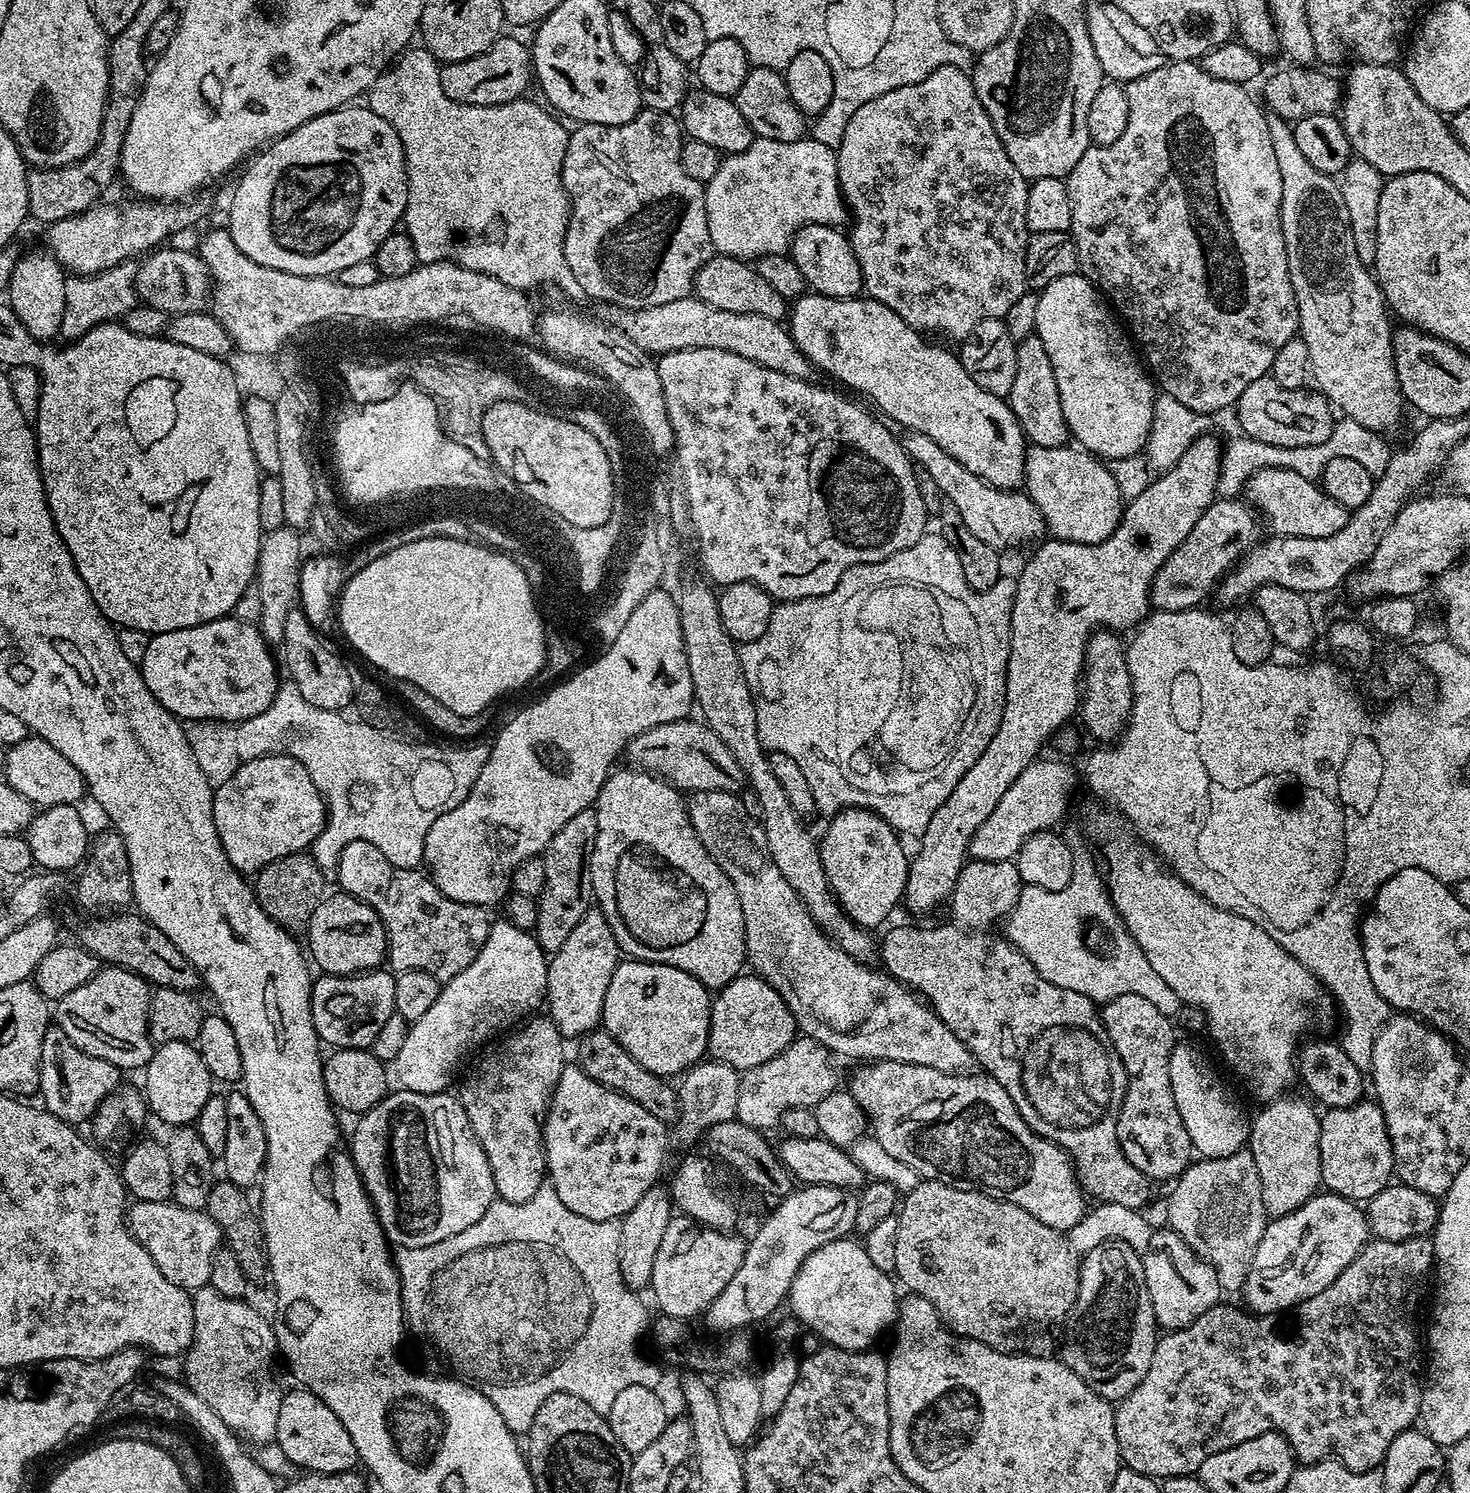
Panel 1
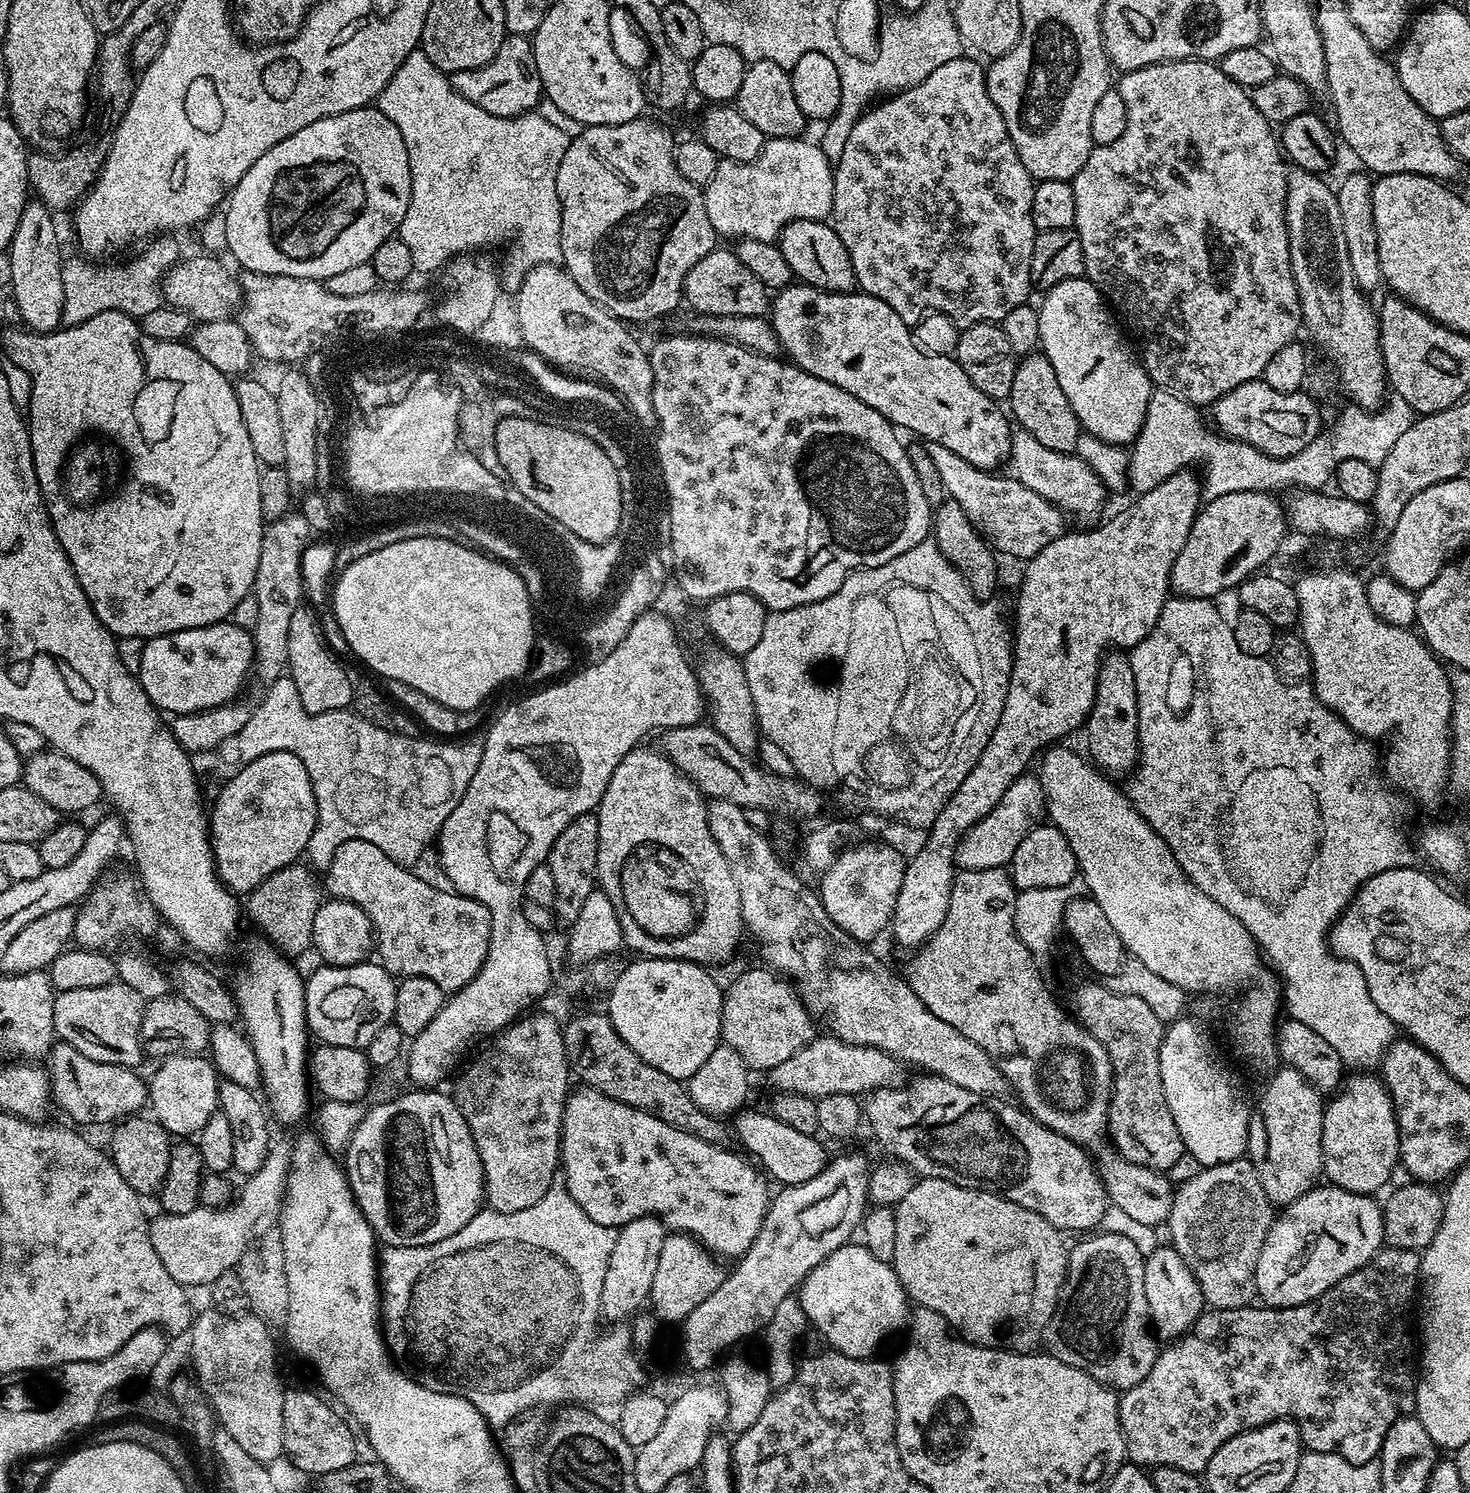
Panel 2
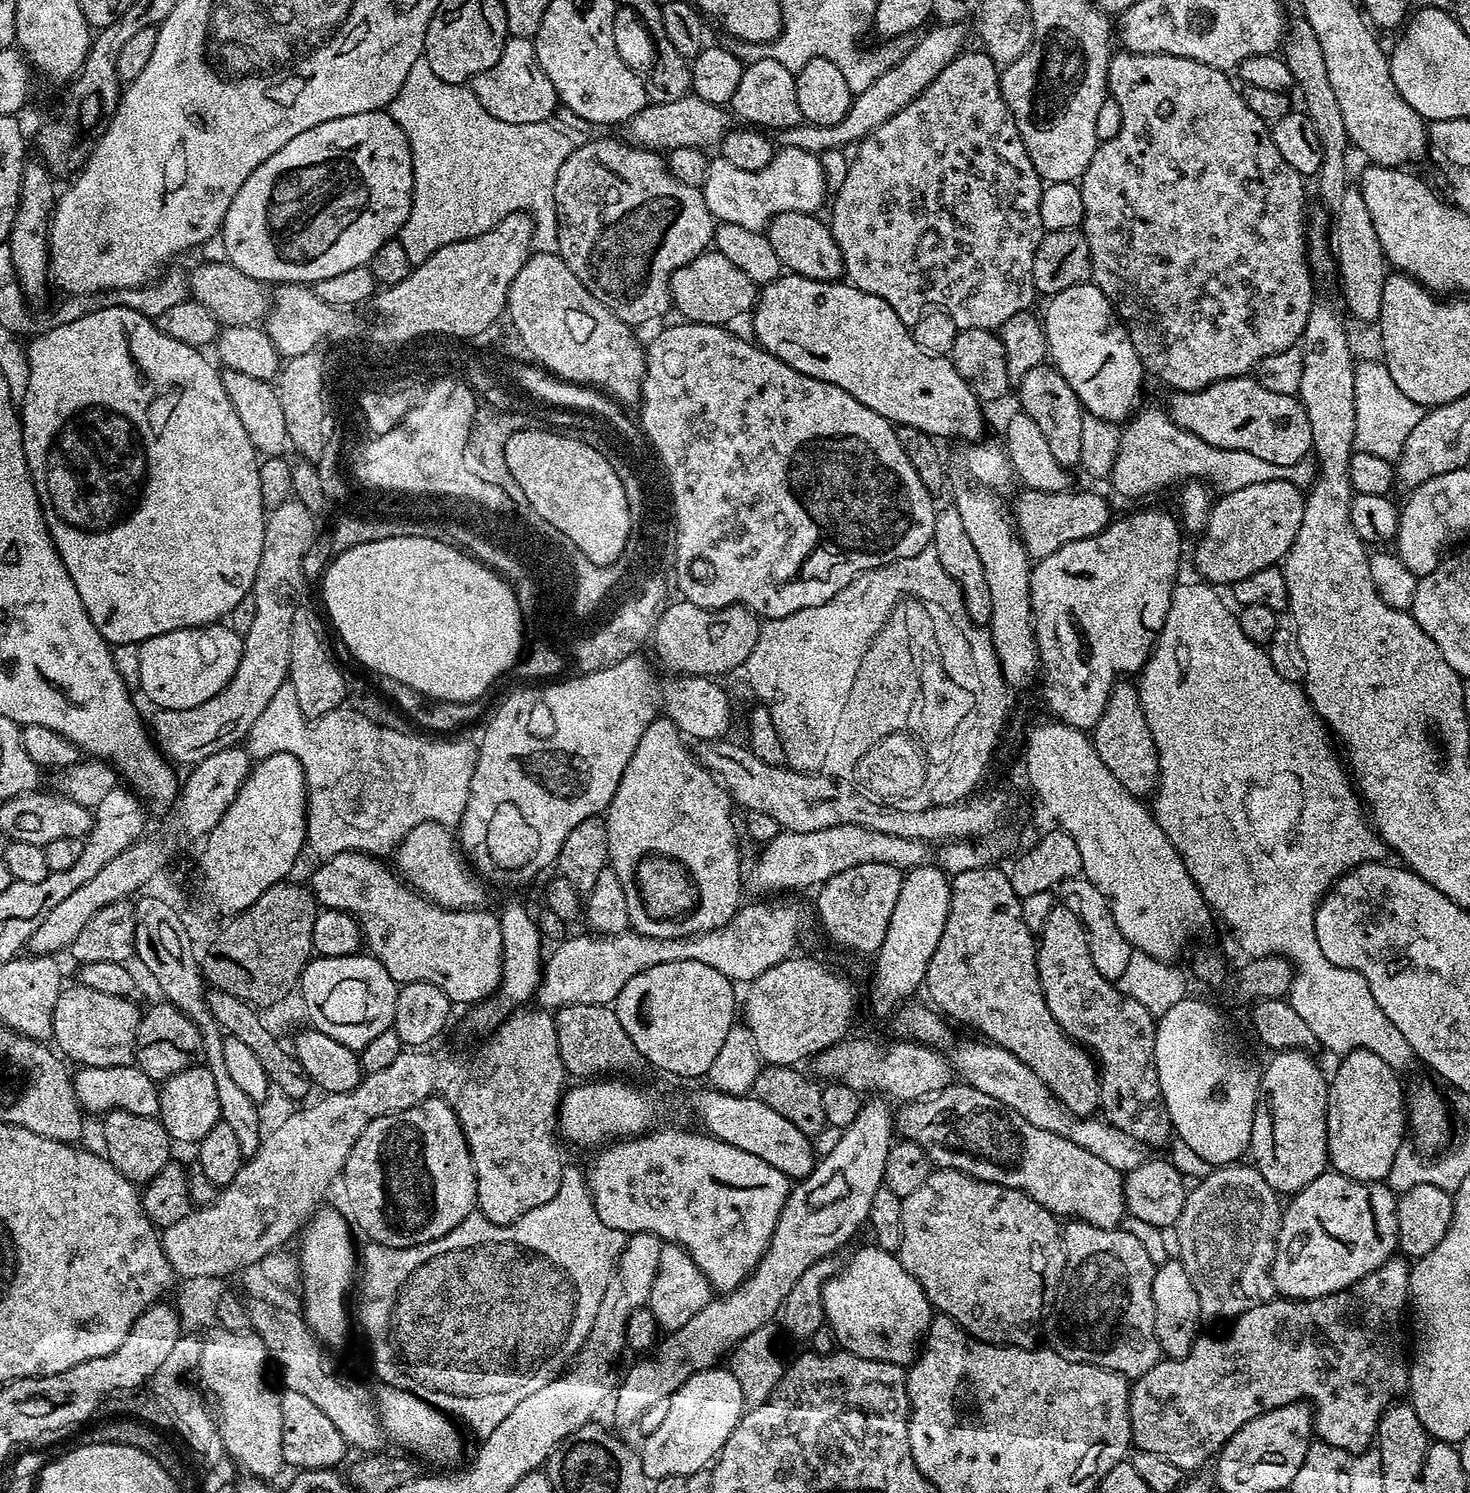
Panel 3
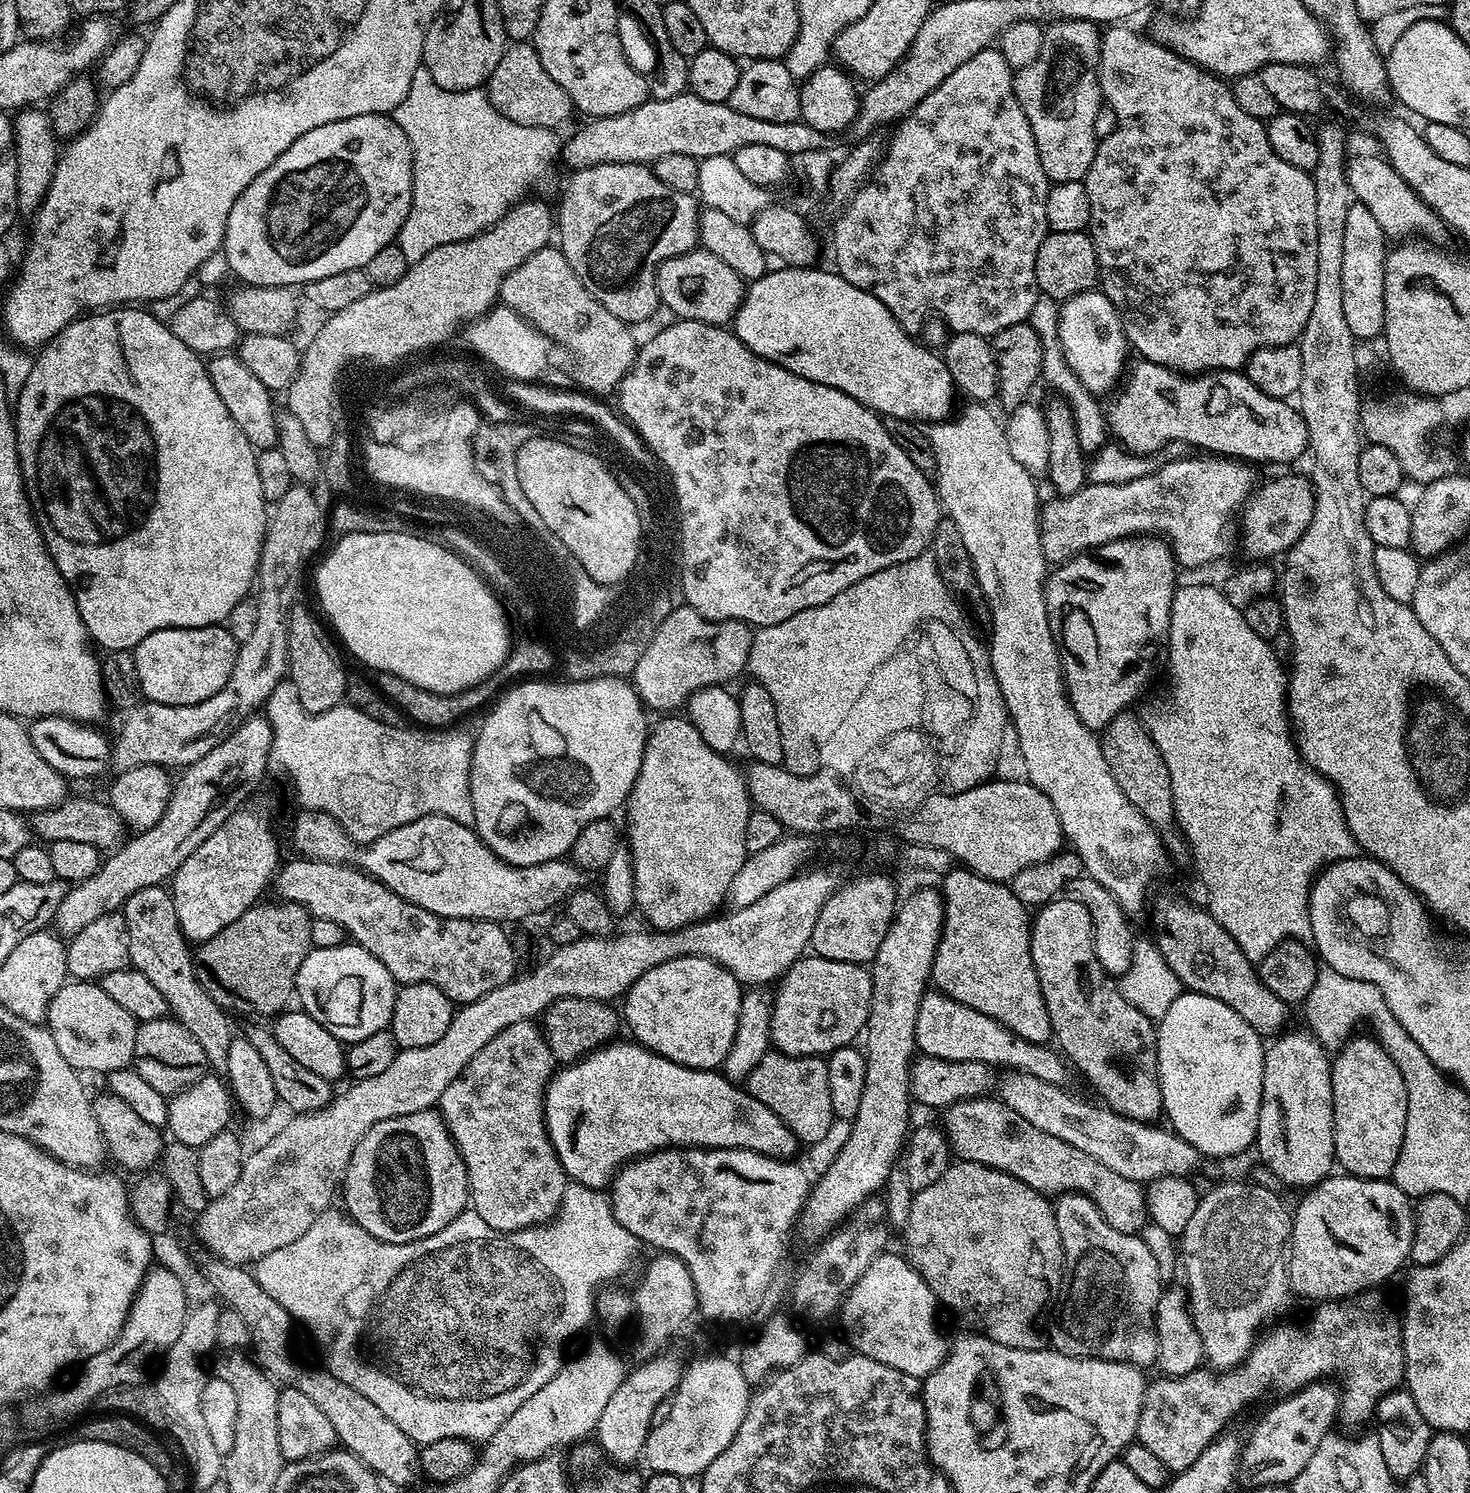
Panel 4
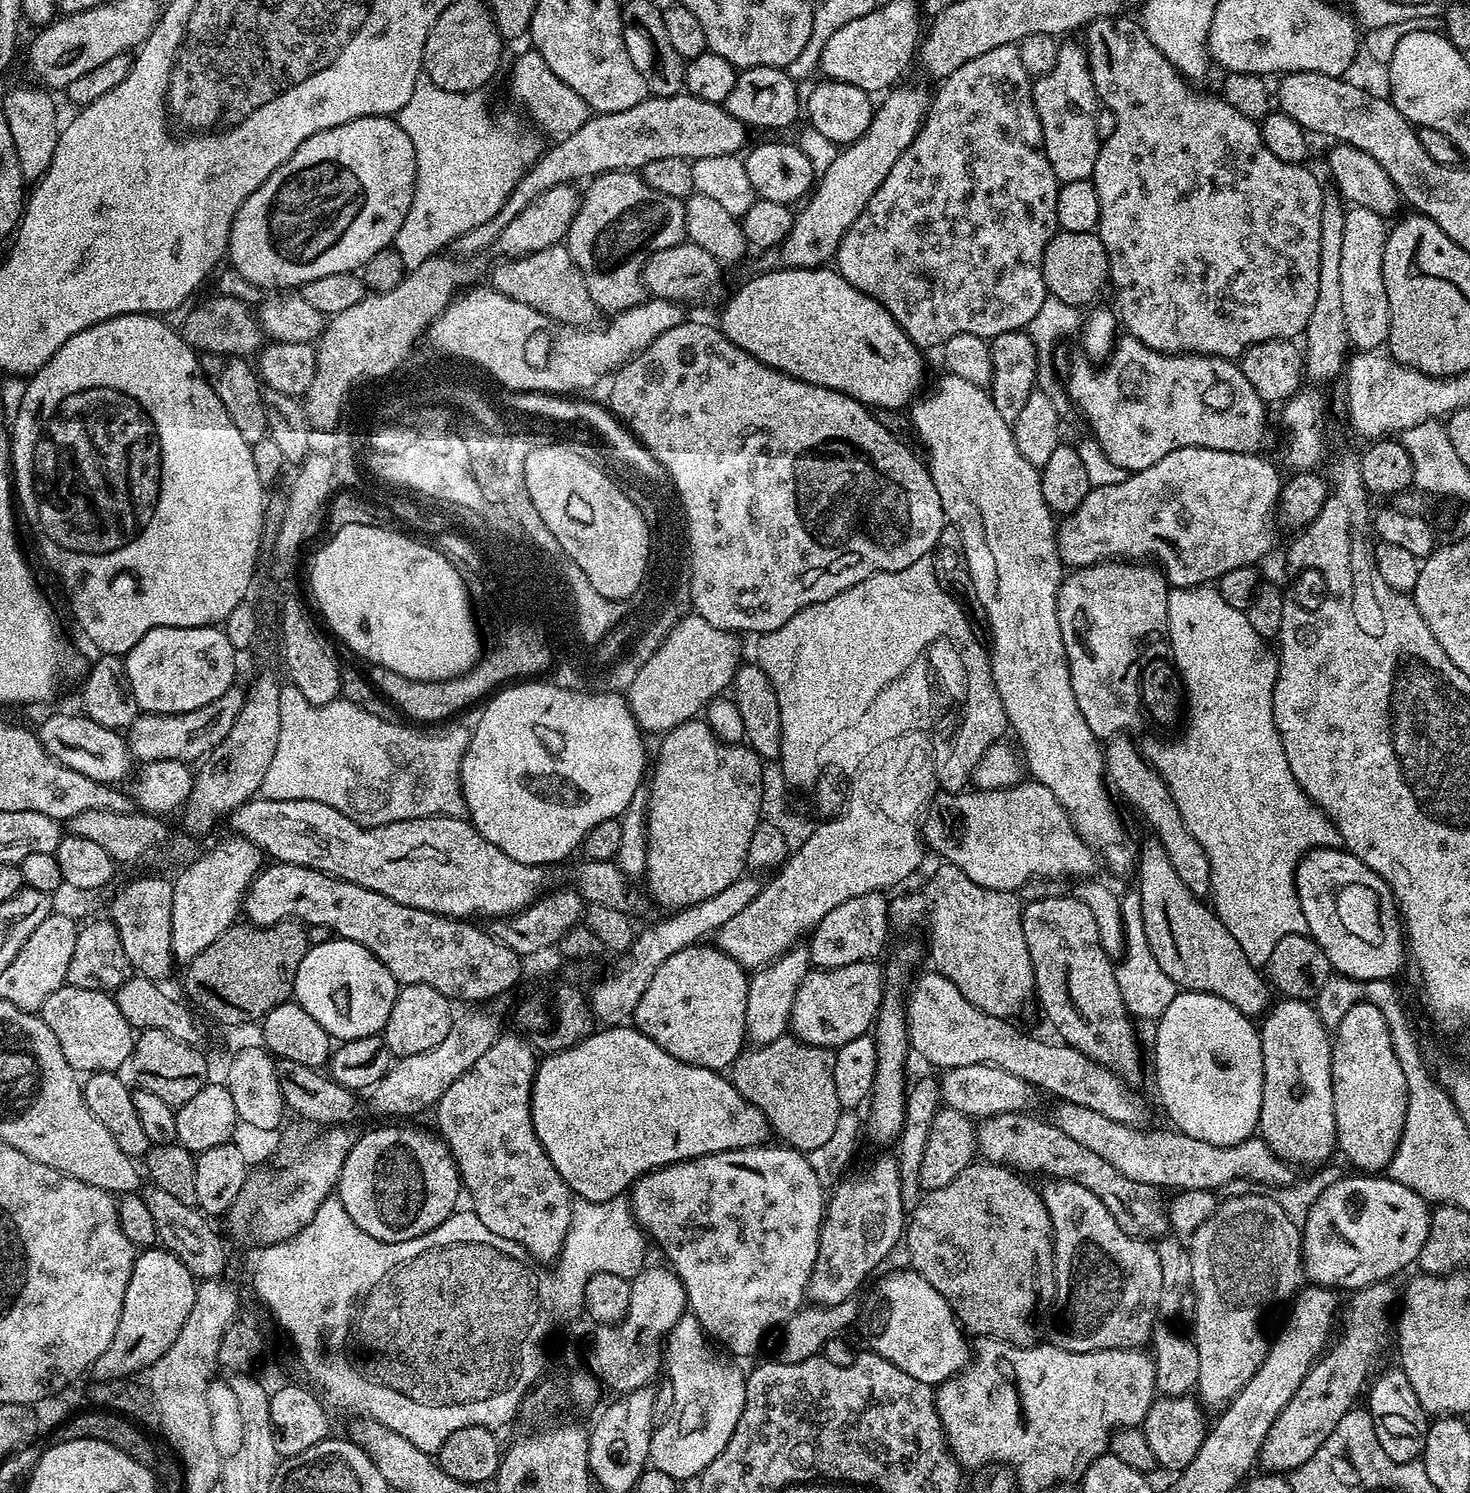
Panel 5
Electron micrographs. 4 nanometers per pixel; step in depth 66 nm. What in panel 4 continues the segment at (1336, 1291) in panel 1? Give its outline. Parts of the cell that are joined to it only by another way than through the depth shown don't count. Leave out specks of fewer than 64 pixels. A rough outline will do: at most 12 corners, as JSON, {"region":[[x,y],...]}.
{"region":[[1379,1291],[1271,1325],[1241,1364],[1161,1375],[1136,1440],[1194,1466],[1251,1400],[1344,1379],[1339,1423],[1405,1383]]}

